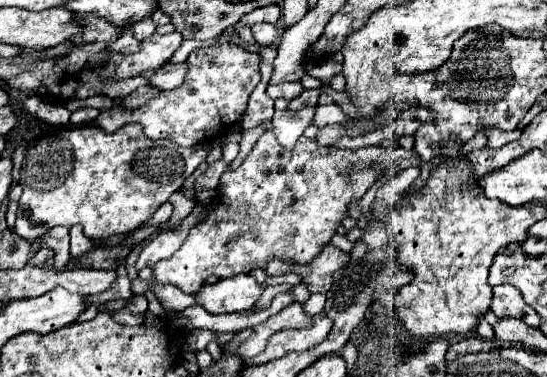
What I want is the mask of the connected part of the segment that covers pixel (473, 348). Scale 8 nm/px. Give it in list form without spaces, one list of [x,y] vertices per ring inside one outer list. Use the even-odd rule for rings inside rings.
[[[469,337],[469,339],[453,345],[453,347],[447,351],[447,361],[449,361],[449,359],[457,359],[457,355],[491,351],[491,349],[497,349],[497,347],[499,347],[497,341],[487,341],[487,339],[479,339],[479,337]]]

